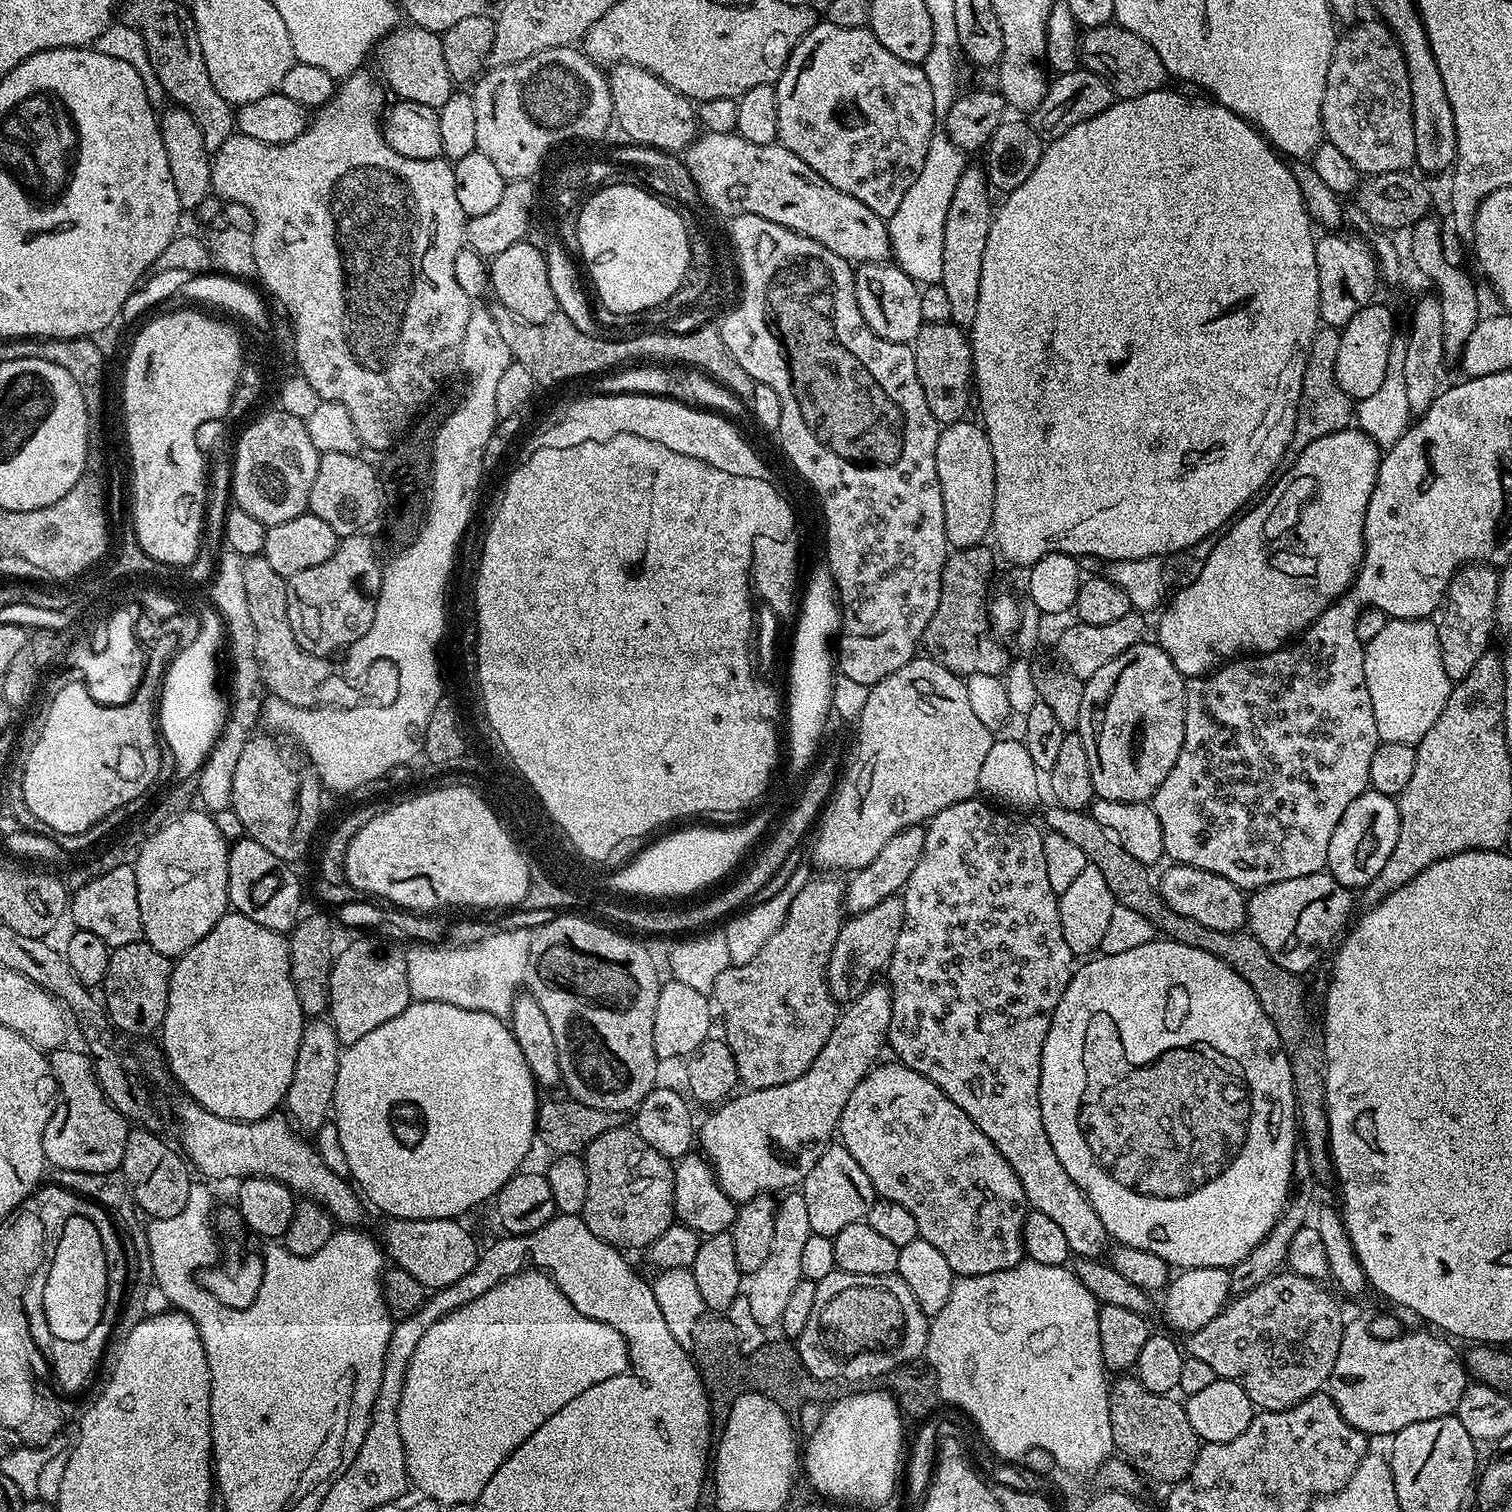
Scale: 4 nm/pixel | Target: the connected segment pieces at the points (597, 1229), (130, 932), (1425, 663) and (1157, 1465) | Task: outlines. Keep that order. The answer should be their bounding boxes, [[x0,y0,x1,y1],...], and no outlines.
[[582,1126,676,1250],[70,864,144,949],[1364,618,1453,744],[1108,1374,1202,1486]]

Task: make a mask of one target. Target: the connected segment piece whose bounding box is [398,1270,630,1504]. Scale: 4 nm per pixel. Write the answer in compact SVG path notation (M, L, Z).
M525 1270L506 1278L498 1282L494 1290L486 1290L482 1298L474 1298L474 1302L446 1314L446 1318L430 1326L430 1330L426 1330L426 1334L422 1336L422 1342L418 1342L414 1358L410 1358L406 1386L402 1386L402 1402L398 1408L398 1428L402 1434L408 1476L416 1479L425 1491L439 1496L441 1502L472 1504L482 1494L482 1490L486 1490L498 1466L502 1466L502 1462L506 1462L506 1458L510 1458L510 1454L514 1454L514 1450L518 1450L518 1446L522 1446L522 1442L526 1442L526 1438L530 1438L530 1434L534 1434L534 1430L538 1430L542 1422L554 1418L554 1414L558 1414L558 1410L562 1410L566 1402L574 1402L574 1398L578 1398L578 1394L583 1394L585 1390L590 1390L590 1386L598 1386L598 1382L621 1376L629 1368L628 1343L622 1338L622 1334L618 1334L614 1326L608 1326L606 1322L598 1322L594 1318L586 1318L578 1310L574 1310L570 1298L562 1294L560 1287L547 1272Z

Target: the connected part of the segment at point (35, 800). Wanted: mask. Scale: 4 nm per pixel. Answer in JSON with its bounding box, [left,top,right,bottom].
[21,636,177,838]

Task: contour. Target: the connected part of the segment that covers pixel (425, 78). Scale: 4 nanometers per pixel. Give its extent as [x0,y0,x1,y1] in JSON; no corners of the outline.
[374,26,454,110]

